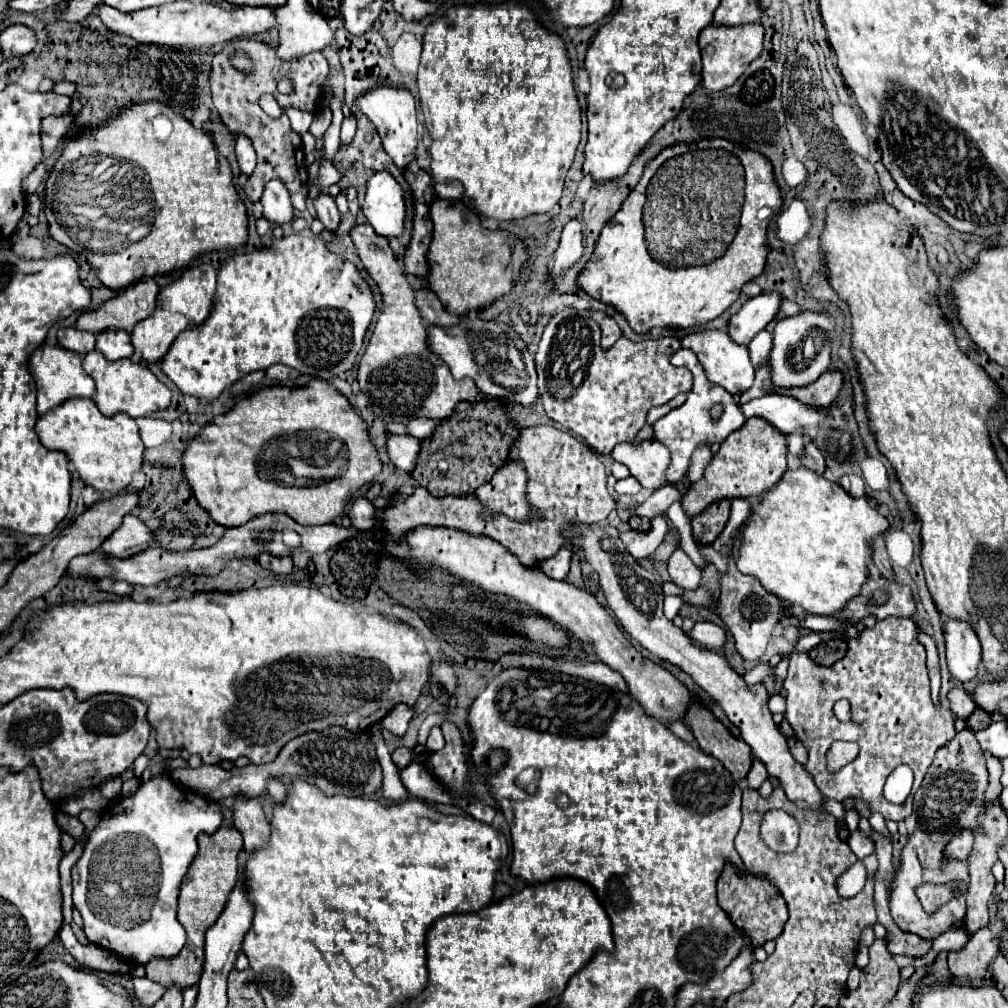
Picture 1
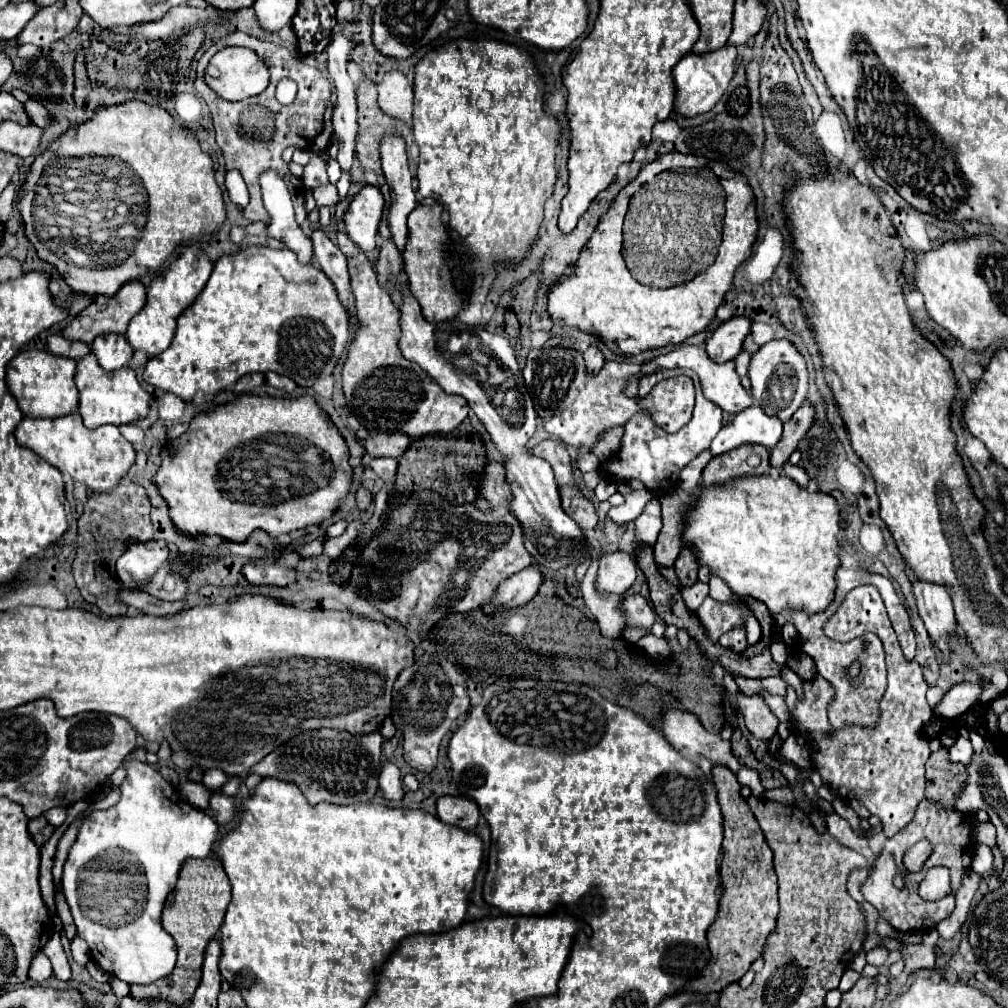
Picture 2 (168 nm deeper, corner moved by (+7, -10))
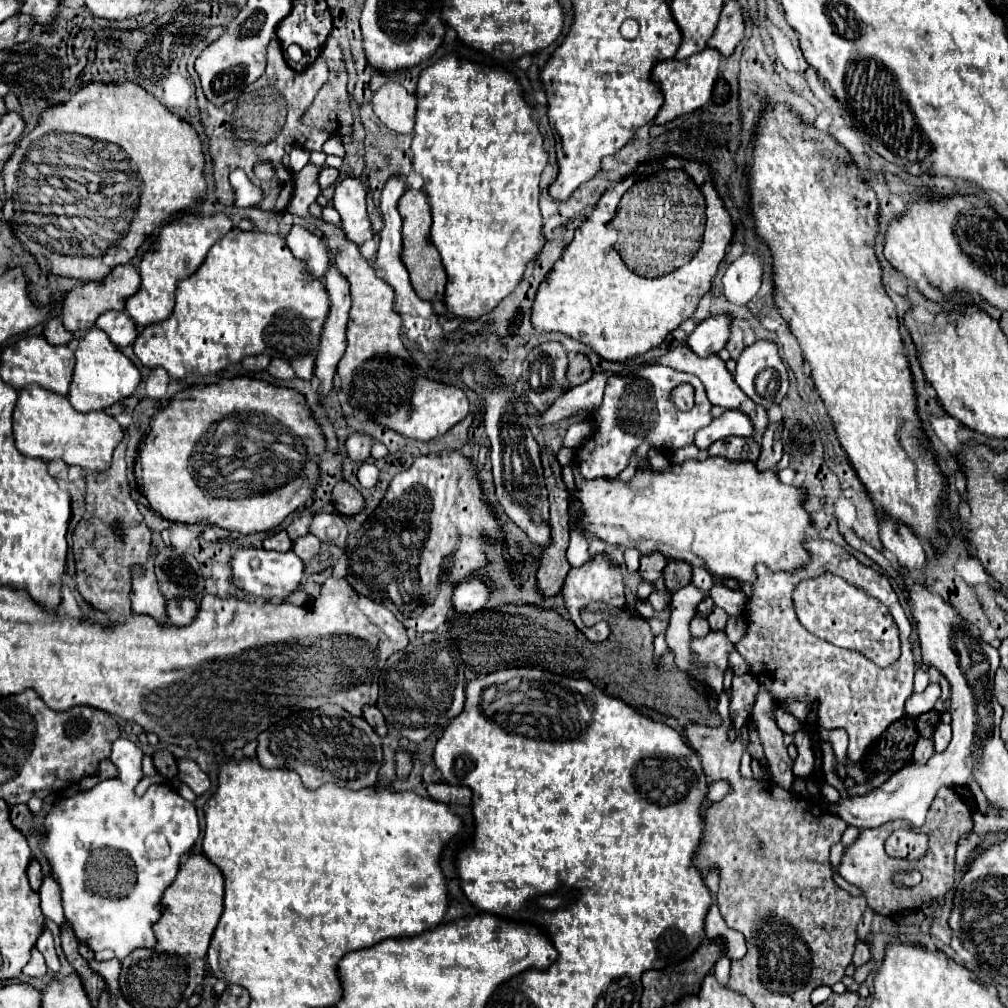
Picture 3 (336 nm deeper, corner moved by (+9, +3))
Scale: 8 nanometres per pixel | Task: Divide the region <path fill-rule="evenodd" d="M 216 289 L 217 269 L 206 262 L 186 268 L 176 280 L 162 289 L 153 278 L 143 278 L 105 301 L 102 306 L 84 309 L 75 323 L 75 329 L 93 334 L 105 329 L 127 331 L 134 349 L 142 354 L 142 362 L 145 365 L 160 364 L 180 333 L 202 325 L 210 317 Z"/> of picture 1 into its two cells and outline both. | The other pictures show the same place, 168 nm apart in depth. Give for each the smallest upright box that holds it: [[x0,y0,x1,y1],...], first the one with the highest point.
[[130,262,217,365],[75,278,160,334]]

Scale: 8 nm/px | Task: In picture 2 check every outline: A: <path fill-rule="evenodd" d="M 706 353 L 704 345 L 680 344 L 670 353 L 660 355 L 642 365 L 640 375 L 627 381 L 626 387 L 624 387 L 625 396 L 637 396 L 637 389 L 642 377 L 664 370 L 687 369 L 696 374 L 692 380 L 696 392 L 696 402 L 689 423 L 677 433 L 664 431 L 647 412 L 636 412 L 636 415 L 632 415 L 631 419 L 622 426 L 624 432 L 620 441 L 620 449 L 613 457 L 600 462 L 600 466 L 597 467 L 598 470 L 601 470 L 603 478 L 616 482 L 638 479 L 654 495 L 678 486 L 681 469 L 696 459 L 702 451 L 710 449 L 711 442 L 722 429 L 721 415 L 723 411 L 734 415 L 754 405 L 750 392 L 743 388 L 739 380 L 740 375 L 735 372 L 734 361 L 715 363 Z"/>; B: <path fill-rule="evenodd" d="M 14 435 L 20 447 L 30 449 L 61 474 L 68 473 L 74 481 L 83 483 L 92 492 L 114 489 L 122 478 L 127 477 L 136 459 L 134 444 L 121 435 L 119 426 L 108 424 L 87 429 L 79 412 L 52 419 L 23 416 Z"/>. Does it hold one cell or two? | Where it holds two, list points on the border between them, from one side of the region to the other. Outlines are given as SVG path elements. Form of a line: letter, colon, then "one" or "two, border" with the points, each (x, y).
A: two, border (696, 373), (702, 394), (722, 411)
B: one

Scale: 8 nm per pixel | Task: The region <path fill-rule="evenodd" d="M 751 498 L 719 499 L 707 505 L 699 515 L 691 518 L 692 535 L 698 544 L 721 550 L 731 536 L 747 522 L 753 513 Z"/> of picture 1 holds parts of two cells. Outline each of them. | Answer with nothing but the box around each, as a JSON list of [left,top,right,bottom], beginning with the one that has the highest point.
[[712,498,755,550],[691,499,731,546]]

